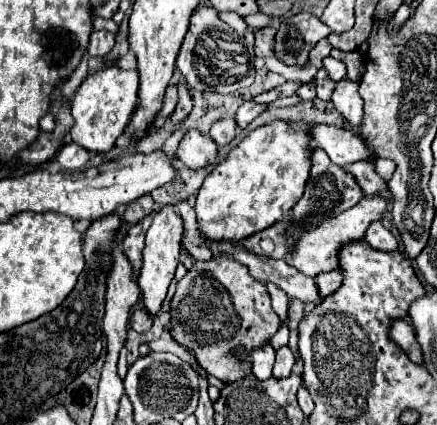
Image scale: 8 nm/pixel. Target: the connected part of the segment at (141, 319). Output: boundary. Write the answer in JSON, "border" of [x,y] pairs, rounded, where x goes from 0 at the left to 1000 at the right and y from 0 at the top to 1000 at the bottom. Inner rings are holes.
{"border":[[[318,725],[300,739],[300,772],[309,781],[336,781],[346,772],[346,758],[350,758],[350,744],[336,748],[336,739],[327,739],[327,729]]]}

